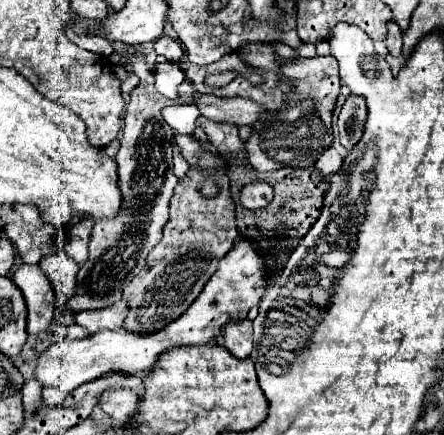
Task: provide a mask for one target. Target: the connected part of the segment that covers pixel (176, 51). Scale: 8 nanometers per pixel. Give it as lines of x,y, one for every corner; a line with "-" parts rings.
160,37
160,39
156,39
154,49
156,49
158,55
166,57
168,61
180,61
182,59
182,47
172,37

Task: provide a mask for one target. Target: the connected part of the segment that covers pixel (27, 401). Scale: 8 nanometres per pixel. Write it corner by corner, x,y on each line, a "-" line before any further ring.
30,379
22,385
22,405
26,415
34,415
42,405
42,385
36,379

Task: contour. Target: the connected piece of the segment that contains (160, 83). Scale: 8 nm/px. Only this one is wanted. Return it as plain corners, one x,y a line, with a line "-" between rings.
158,63
152,73
154,73
154,77
156,77
156,89
158,89
164,97
176,101
176,97
178,97
178,87
180,87
182,81
186,79
186,77
184,77
184,71
178,67
178,63

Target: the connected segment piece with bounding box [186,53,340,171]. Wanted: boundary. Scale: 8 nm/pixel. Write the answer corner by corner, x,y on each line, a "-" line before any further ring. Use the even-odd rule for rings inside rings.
236,53
226,55
224,59
210,63
210,65
188,65
186,75
194,83
198,93
212,93
218,97
246,97
256,101
264,107
264,113
254,123
254,135
246,141
246,151
250,151
250,165
256,171
278,171
282,167
304,169
316,163
316,159
332,145
332,113
336,105
336,97
340,93
340,77
338,77
338,63
332,55
328,57
312,57
312,59
298,59
296,63
280,59
284,65
284,75
292,77
292,85
276,85
276,77
266,73
262,85
252,85
244,73
250,73
248,65
236,57
-
216,73
238,73
234,81
226,87
210,87
206,85
206,77

